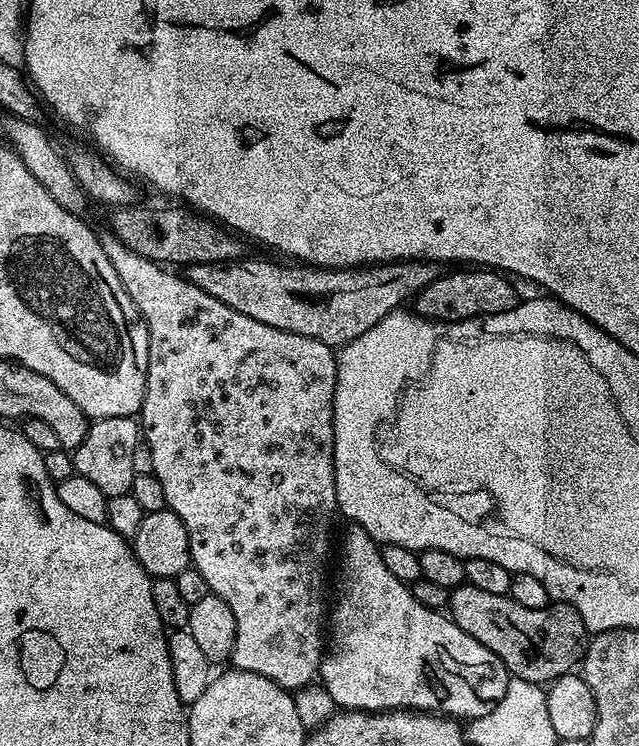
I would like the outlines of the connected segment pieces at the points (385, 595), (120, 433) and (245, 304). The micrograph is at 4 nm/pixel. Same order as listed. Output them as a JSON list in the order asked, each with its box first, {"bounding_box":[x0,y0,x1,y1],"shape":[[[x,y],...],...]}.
[{"bounding_box":[319,526,510,722],"shape":[[[352,526],[349,529],[348,537],[344,540],[344,557],[340,560],[340,588],[344,593],[337,598],[336,609],[333,612],[331,609],[330,612],[330,635],[326,640],[324,657],[320,660],[319,674],[319,679],[322,681],[325,690],[330,694],[330,698],[336,703],[337,709],[350,712],[367,712],[369,714],[397,710],[431,712],[451,716],[460,722],[482,718],[482,714],[490,714],[493,706],[506,694],[506,686],[510,679],[510,673],[506,670],[502,658],[498,658],[498,654],[490,654],[490,650],[486,650],[486,646],[482,646],[482,642],[470,638],[470,634],[466,634],[466,630],[462,630],[453,622],[451,615],[434,608],[422,606],[422,602],[418,602],[418,598],[414,598],[411,587],[398,578],[394,578],[394,574],[390,574],[390,570],[386,570],[386,566],[382,563],[380,557],[381,545],[372,540],[370,534],[366,534],[364,528]]]},{"bounding_box":[71,416,142,497],"shape":[[[131,416],[92,420],[86,438],[82,438],[80,445],[71,453],[75,475],[94,482],[94,486],[98,486],[98,490],[102,490],[102,494],[108,497],[129,495],[136,477],[134,446],[141,442],[142,429]]]},{"bounding_box":[182,259,446,350],"shape":[[[248,259],[190,264],[183,269],[182,275],[194,286],[198,286],[198,290],[206,290],[210,298],[218,298],[218,302],[226,302],[230,310],[238,310],[238,314],[246,314],[246,318],[254,318],[254,322],[266,322],[266,326],[274,326],[290,334],[302,334],[306,338],[314,338],[334,350],[339,350],[345,344],[354,342],[354,338],[366,334],[370,326],[380,322],[386,314],[407,305],[404,304],[407,300],[409,303],[421,288],[443,276],[446,271],[445,265],[439,260],[399,260],[391,264],[373,264],[358,268],[314,268]]]}]

